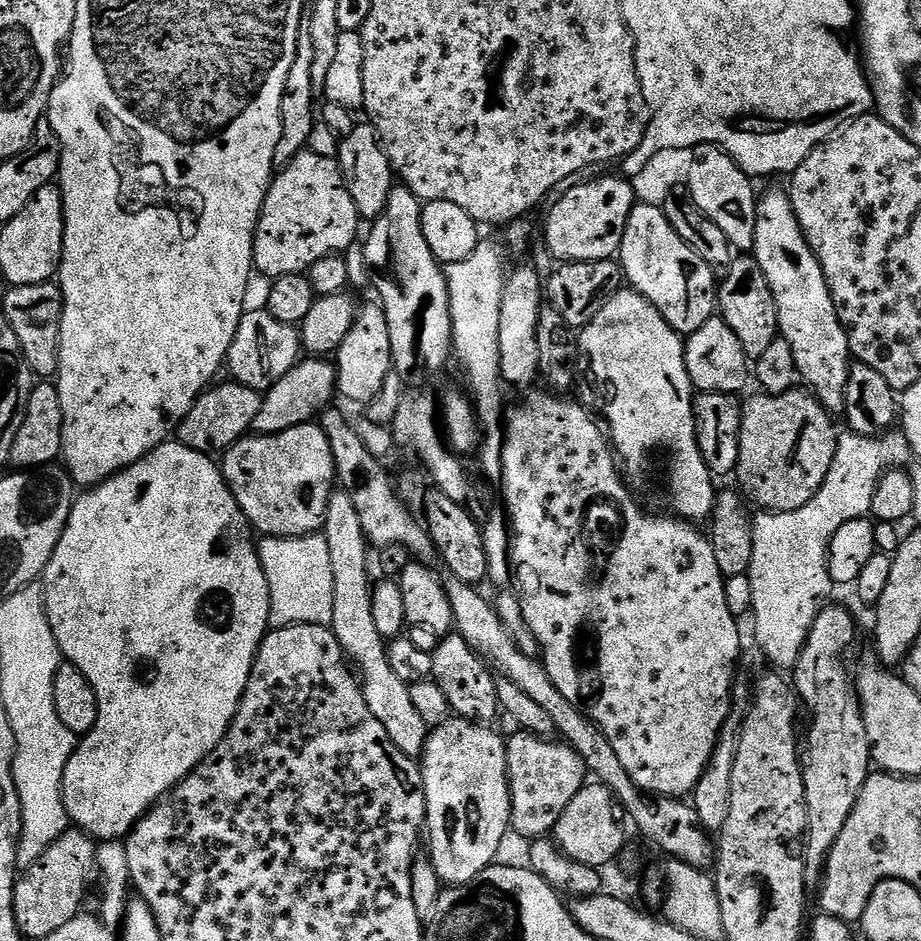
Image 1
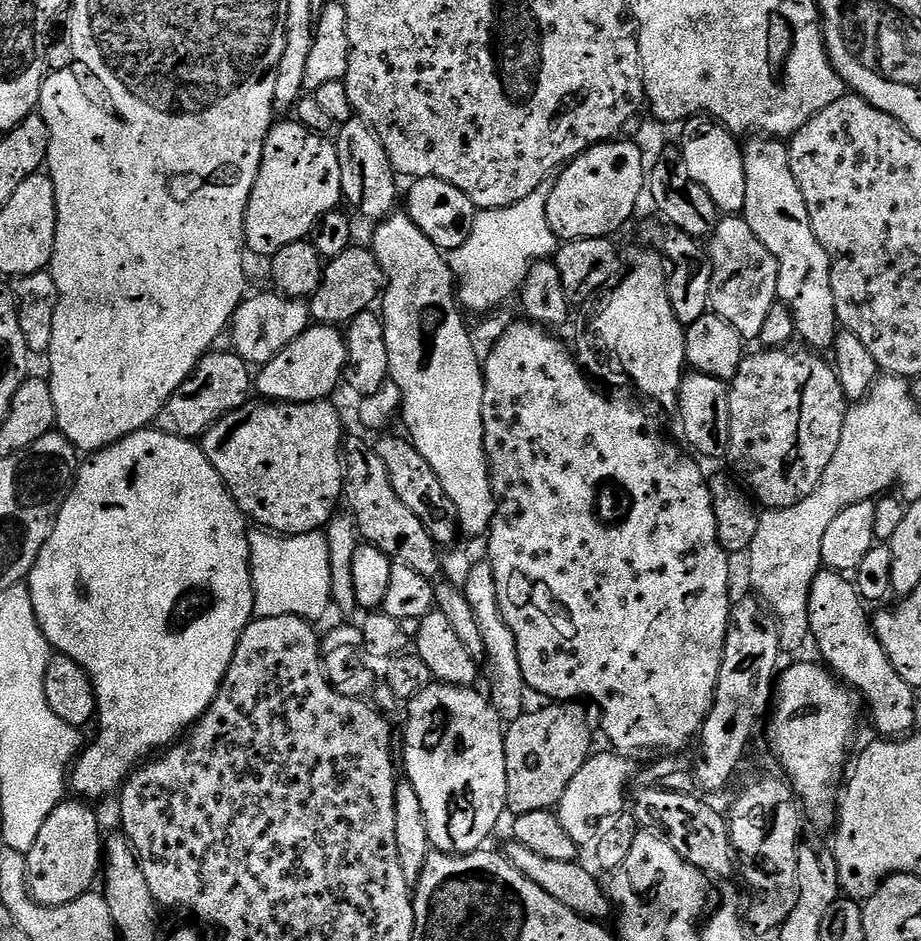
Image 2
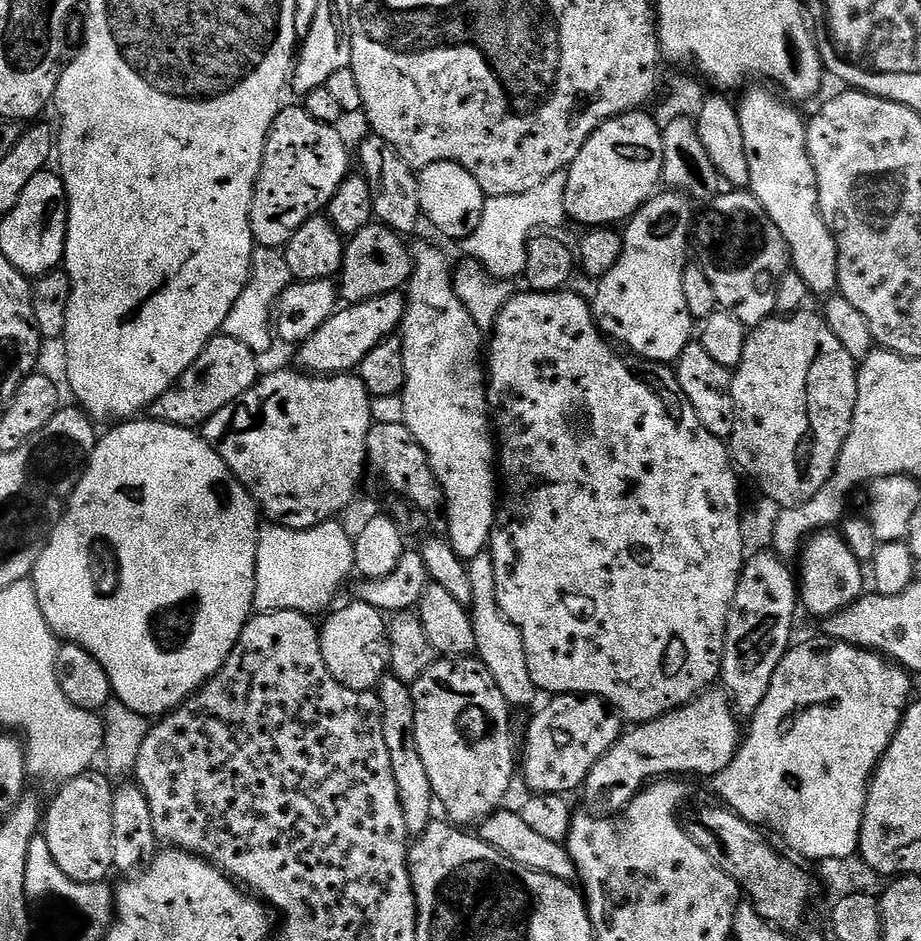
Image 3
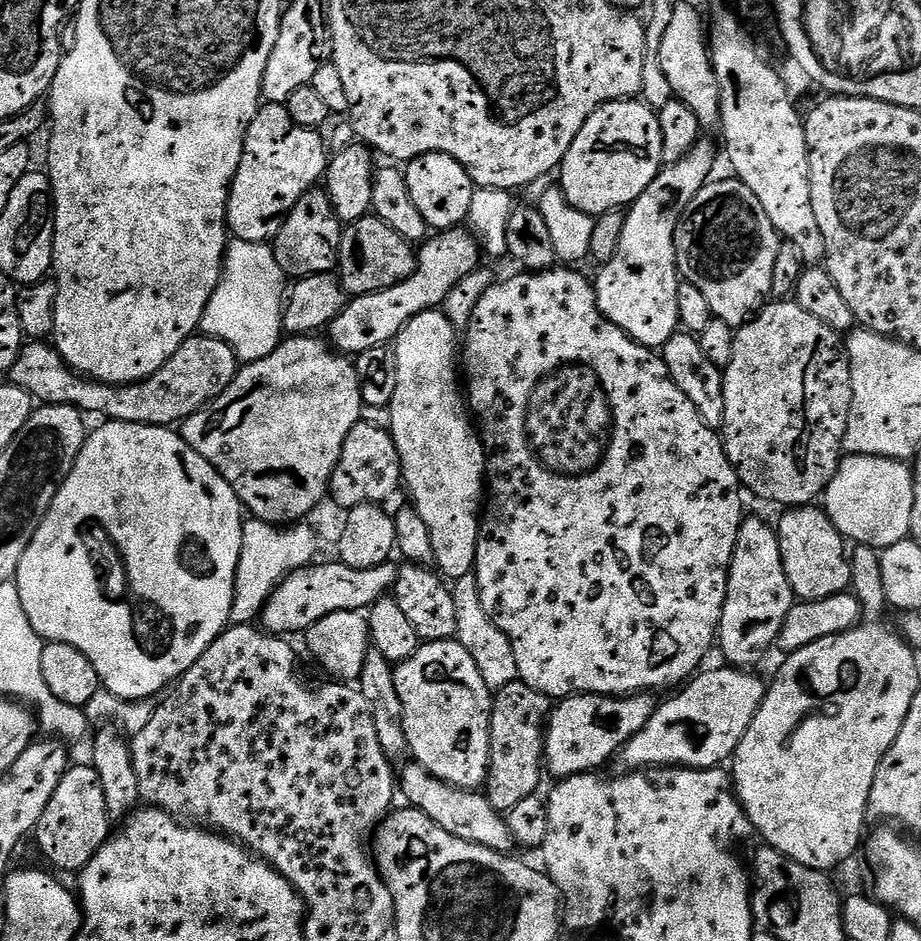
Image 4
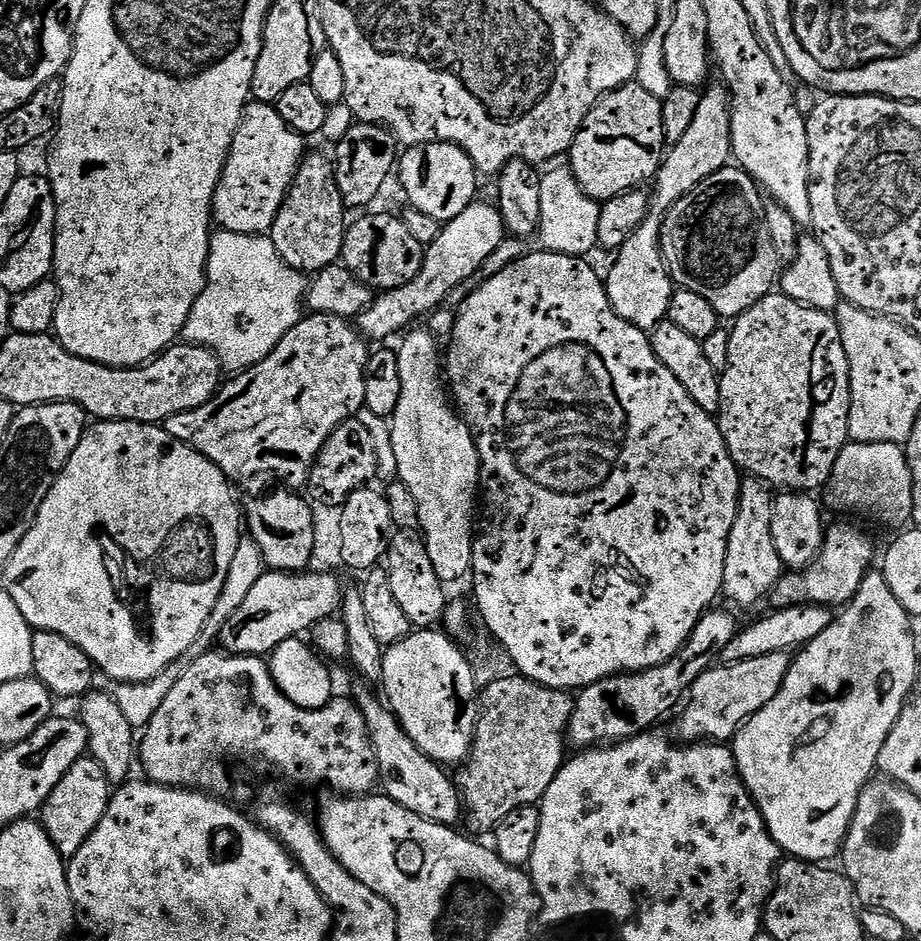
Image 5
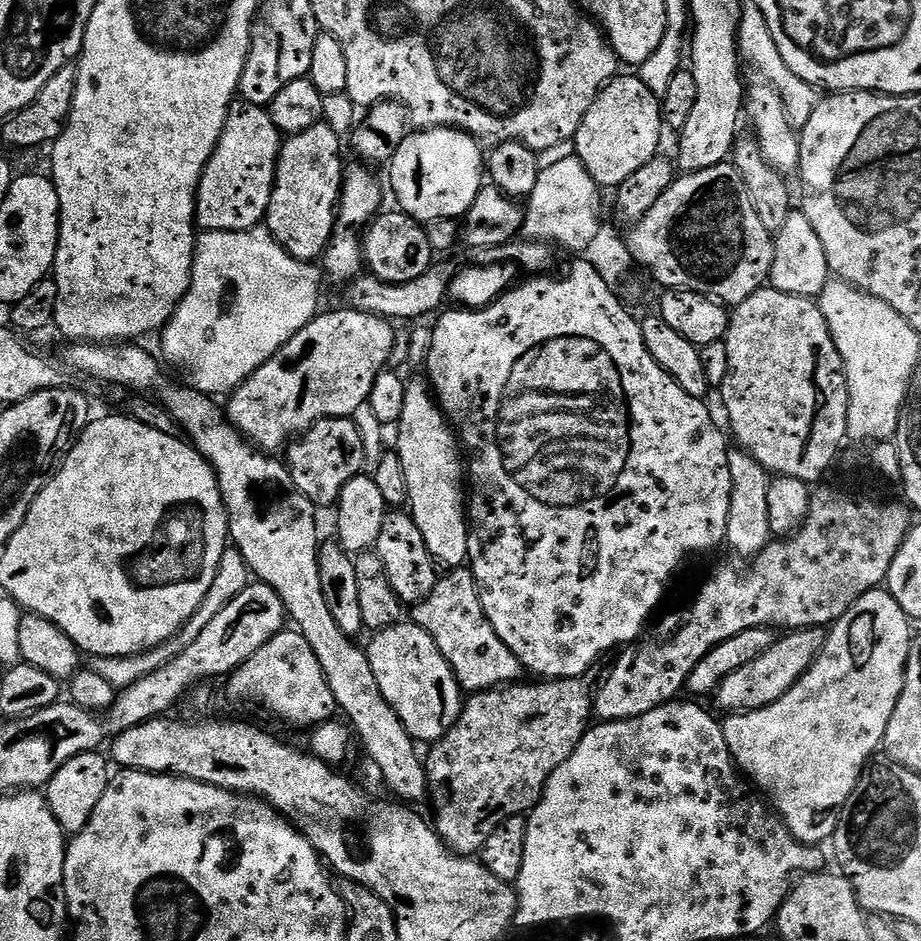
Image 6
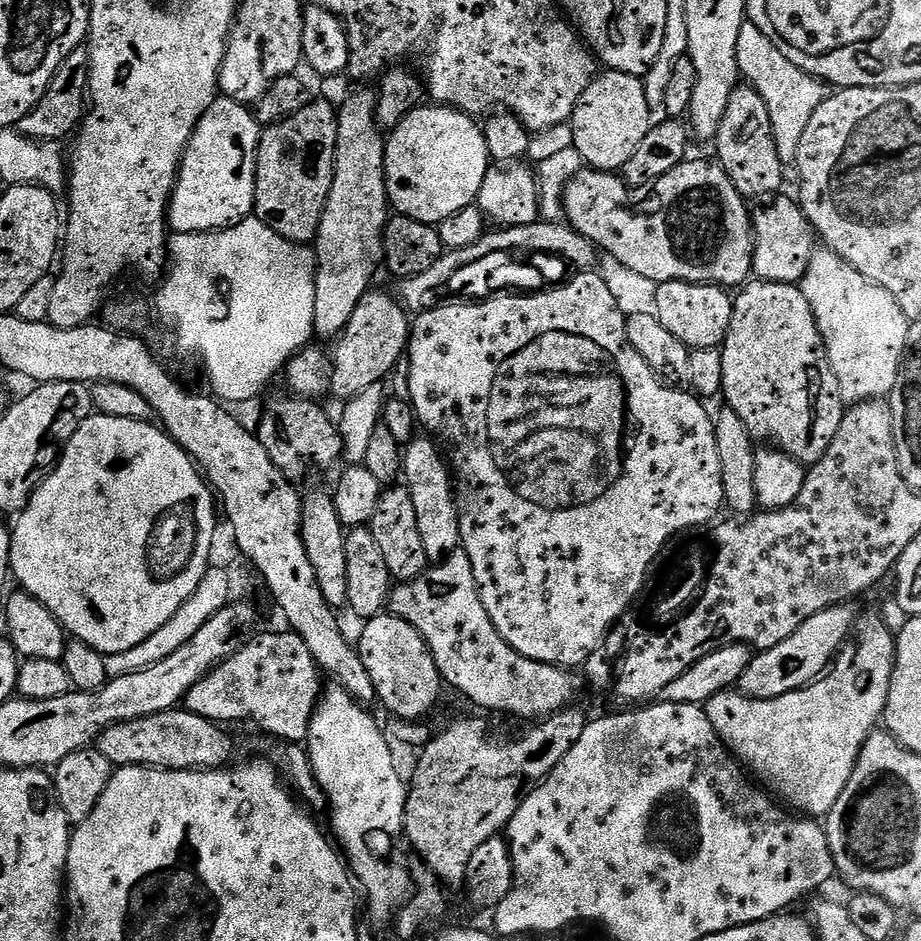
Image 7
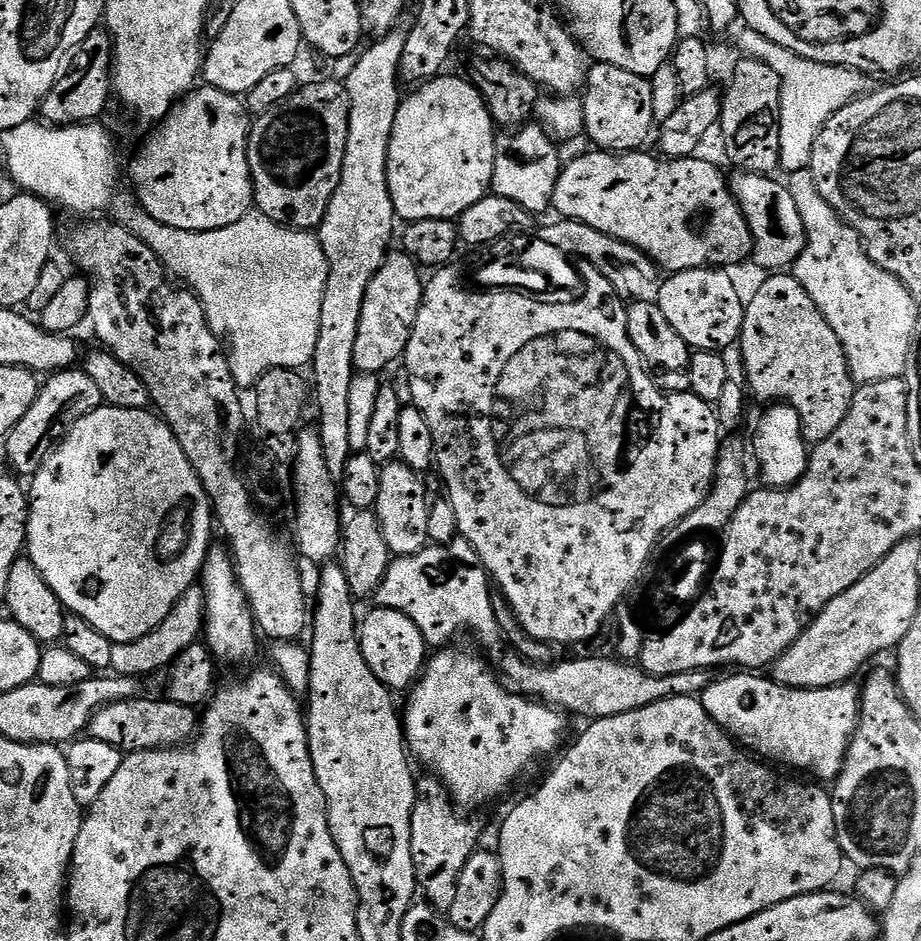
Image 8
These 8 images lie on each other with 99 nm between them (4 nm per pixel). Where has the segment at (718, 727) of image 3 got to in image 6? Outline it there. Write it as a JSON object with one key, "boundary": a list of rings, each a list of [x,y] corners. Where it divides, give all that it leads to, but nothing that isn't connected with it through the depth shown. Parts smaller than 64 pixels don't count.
{"boundary":[[[801,628],[781,635],[766,654],[754,658],[754,662],[746,662],[742,670],[734,670],[730,678],[721,682],[714,693],[714,701],[725,713],[749,712],[762,706],[770,706],[786,694],[810,670],[810,666],[818,658],[824,645],[825,633],[818,628]]]}

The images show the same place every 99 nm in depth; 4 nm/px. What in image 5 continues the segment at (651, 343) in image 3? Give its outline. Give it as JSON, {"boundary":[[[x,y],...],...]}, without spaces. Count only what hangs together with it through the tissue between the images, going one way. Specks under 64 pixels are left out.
{"boundary":[[[705,87],[700,92],[698,110],[694,113],[694,122],[690,122],[686,134],[676,144],[671,145],[670,151],[660,163],[660,172],[654,181],[650,192],[648,216],[626,238],[626,242],[615,253],[614,259],[606,272],[606,287],[608,297],[614,310],[626,322],[645,330],[659,326],[668,319],[670,302],[674,285],[672,275],[668,273],[668,263],[664,261],[662,237],[664,221],[674,205],[686,194],[690,194],[703,180],[709,180],[716,172],[729,167],[733,159],[732,135],[730,122],[732,121],[732,101],[727,88]]]}

